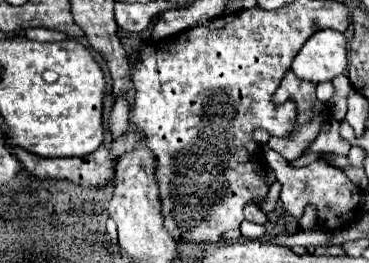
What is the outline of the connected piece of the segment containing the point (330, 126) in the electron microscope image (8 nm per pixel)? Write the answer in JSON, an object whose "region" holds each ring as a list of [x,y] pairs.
{"region":[[[330,119],[324,123],[315,141],[306,149],[305,153],[333,152],[336,155],[347,156],[350,143],[344,140],[339,132],[340,122]]]}

